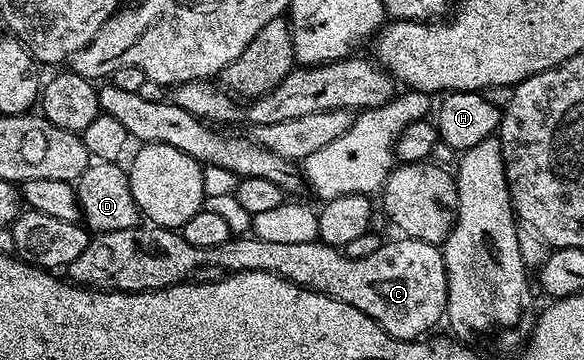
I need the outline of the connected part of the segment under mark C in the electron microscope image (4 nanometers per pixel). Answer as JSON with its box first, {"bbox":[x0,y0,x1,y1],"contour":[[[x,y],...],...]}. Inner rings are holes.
{"bbox":[65,226,448,342],"contour":[[[140,226],[100,232],[88,239],[85,250],[73,258],[65,272],[80,286],[113,292],[145,292],[182,284],[194,277],[191,275],[195,268],[206,264],[220,268],[223,274],[249,270],[272,272],[302,288],[326,292],[334,300],[361,310],[361,314],[373,318],[380,333],[400,342],[415,342],[426,337],[426,332],[439,319],[444,319],[448,300],[447,271],[442,251],[429,242],[410,238],[387,240],[373,254],[354,260],[319,240],[288,246],[285,242],[261,242],[254,234],[246,235],[240,240],[232,238],[221,242],[221,246],[198,248],[189,246],[178,231],[170,228]]]}

